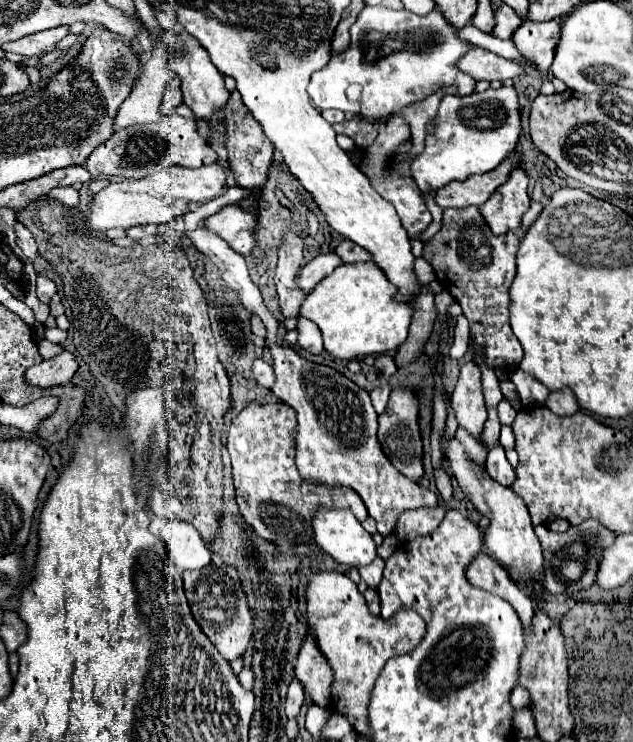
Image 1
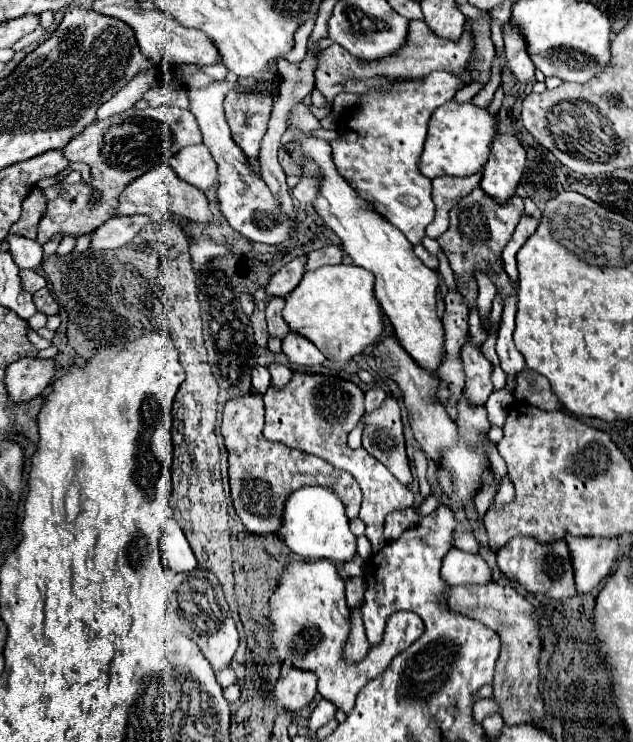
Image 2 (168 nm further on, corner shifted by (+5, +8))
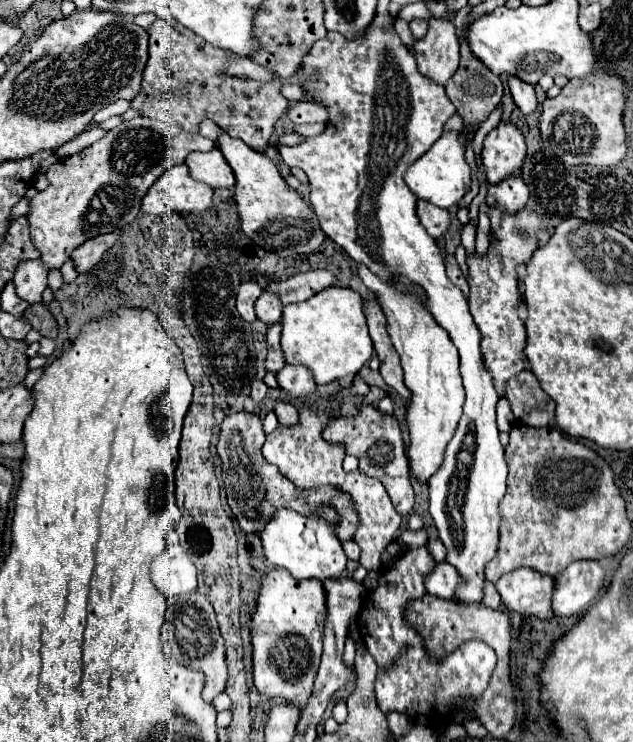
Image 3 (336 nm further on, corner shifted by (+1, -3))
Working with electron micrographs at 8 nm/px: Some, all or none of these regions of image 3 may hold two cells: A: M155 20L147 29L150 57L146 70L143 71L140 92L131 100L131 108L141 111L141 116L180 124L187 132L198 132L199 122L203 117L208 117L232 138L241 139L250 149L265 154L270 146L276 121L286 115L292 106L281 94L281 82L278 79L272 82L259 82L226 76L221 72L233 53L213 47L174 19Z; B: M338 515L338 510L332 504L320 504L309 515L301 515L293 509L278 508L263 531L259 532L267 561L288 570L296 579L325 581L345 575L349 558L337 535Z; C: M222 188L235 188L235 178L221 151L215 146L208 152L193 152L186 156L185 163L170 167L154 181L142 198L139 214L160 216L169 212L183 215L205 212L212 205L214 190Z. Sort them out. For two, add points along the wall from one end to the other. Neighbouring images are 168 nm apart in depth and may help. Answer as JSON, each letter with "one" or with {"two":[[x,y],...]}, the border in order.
{"A":"one","B":"one","C":{"two":[[185,163],[188,172],[195,179],[199,182],[204,182],[213,190]]}}

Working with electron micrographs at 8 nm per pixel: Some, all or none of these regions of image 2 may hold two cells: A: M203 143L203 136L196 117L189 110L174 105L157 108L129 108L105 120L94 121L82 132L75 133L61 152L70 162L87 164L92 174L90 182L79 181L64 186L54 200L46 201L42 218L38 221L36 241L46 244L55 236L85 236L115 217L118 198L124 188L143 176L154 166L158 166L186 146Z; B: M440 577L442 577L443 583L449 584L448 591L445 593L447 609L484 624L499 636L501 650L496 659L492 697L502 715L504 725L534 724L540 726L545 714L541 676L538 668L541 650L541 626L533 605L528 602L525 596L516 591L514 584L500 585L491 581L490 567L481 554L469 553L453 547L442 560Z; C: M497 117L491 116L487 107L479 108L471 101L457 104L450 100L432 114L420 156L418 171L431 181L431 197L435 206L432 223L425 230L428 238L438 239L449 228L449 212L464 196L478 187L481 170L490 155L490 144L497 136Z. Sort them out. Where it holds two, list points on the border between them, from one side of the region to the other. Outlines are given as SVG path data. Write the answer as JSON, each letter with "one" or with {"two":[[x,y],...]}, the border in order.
{"A":"one","B":{"two":[[490,581],[488,580],[480,584],[449,586]]},"C":{"two":[[480,173],[476,172],[463,178],[457,178],[452,175],[439,175],[431,181]]}}

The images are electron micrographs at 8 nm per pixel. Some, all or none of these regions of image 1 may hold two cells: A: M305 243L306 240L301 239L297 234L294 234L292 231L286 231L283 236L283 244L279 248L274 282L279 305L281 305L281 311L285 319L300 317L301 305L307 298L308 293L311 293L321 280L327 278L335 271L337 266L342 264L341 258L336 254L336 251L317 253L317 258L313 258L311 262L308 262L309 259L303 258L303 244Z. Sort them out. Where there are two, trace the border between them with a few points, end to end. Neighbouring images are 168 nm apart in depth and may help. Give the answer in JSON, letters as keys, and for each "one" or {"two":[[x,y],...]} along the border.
{"A":{"two":[[305,259],[295,280],[298,286],[307,293]]}}

